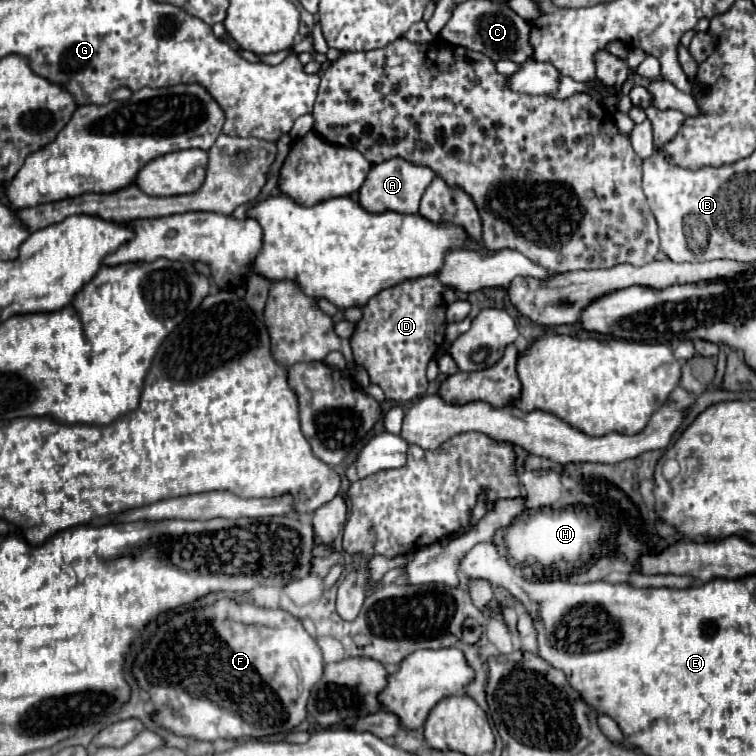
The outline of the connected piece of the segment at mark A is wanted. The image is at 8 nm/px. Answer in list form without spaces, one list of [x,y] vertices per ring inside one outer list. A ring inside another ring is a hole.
[[[386,160],[384,164],[376,164],[370,170],[370,176],[366,178],[366,182],[362,184],[360,192],[358,192],[358,202],[366,212],[374,212],[374,214],[382,214],[386,210],[390,212],[398,212],[398,214],[418,214],[418,206],[420,206],[420,198],[424,194],[424,190],[430,186],[434,178],[434,172],[430,168],[422,168],[422,166],[414,166],[406,160]]]

